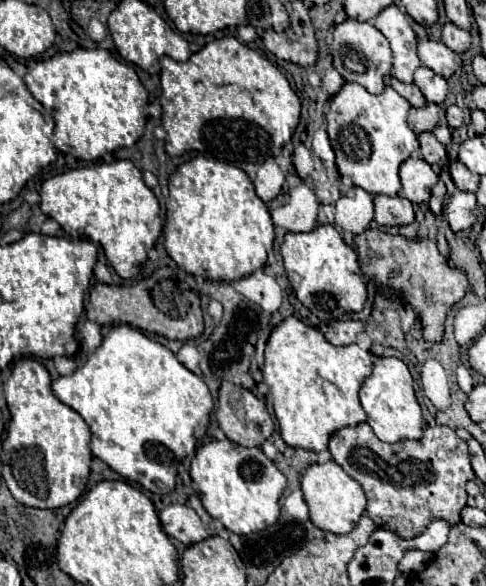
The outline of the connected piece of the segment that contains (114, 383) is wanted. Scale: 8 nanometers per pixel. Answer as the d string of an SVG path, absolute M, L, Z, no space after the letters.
M128 324L114 326L102 344L88 356L86 364L68 376L52 382L52 392L66 406L74 408L92 430L92 454L104 460L114 472L128 482L138 482L142 488L168 494L176 486L178 464L196 450L198 440L204 436L209 416L214 408L214 398L194 372L200 362L200 352L194 346L182 346L174 356L166 346L152 340L138 328Z

